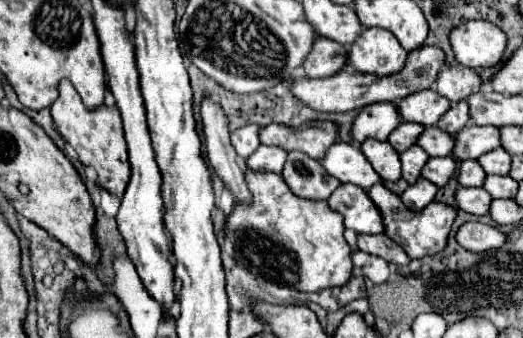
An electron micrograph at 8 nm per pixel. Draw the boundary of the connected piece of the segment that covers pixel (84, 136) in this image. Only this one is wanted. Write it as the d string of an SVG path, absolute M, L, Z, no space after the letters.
M62 79L58 87L60 95L58 99L50 105L52 119L56 127L60 129L62 137L76 149L78 159L84 165L92 165L98 173L98 185L104 187L106 191L122 197L128 179L130 179L130 165L128 165L128 151L126 151L126 141L124 141L124 131L122 131L122 121L118 107L106 107L100 105L96 109L84 107L80 95L72 87L70 81Z

